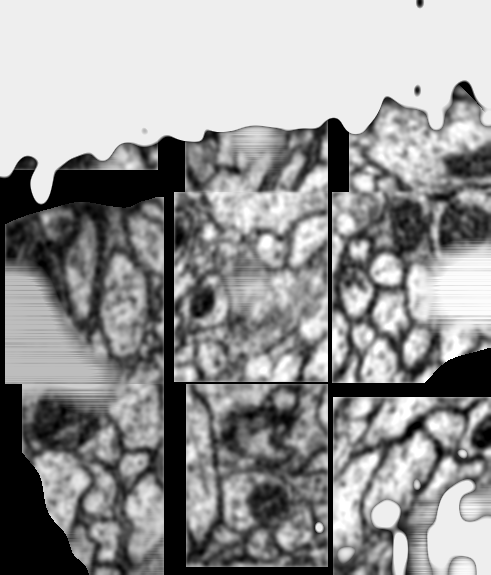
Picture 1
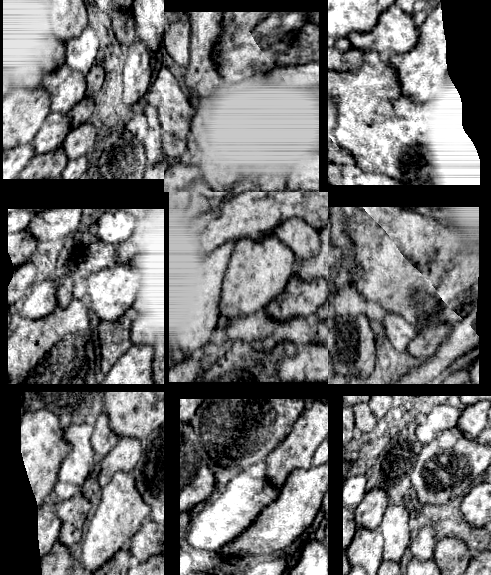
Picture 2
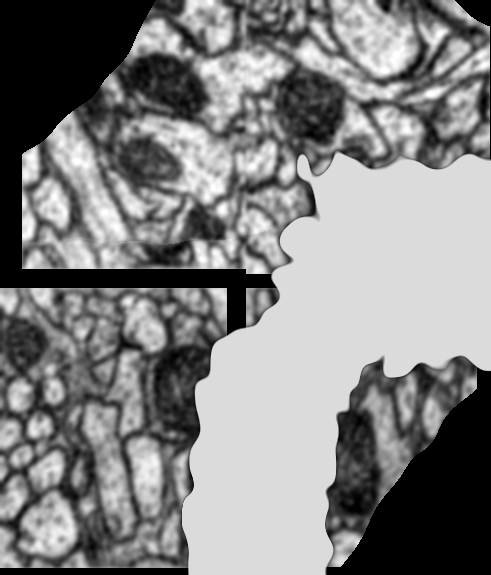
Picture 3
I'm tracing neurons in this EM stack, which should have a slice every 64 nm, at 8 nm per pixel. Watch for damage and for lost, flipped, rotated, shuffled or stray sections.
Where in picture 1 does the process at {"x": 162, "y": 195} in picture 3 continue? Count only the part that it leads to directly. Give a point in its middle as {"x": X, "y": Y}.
{"x": 275, "y": 251}

